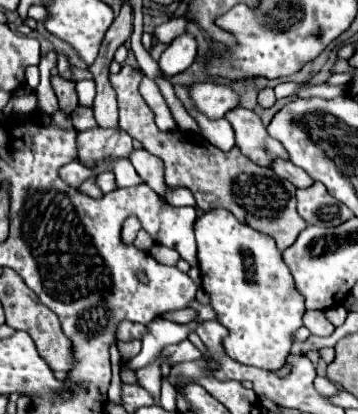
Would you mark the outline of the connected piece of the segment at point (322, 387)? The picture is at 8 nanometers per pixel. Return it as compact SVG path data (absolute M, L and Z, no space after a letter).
M315 377L315 383L313 383L313 385L315 385L317 393L321 393L321 395L325 395L325 397L337 393L337 385L331 383L327 377Z

